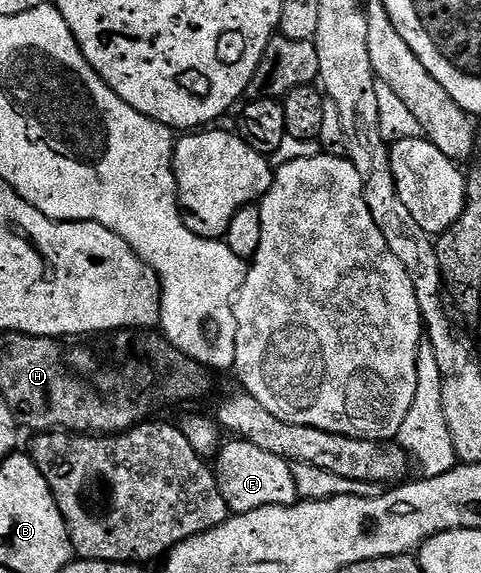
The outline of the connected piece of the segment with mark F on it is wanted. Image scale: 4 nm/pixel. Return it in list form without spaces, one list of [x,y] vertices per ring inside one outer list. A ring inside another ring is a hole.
[[[226,441],[215,455],[219,492],[223,492],[223,500],[227,500],[229,511],[233,514],[246,514],[255,512],[257,508],[294,506],[298,502],[295,476],[289,461],[275,456],[275,452],[263,452],[263,448],[250,442],[229,441]]]

